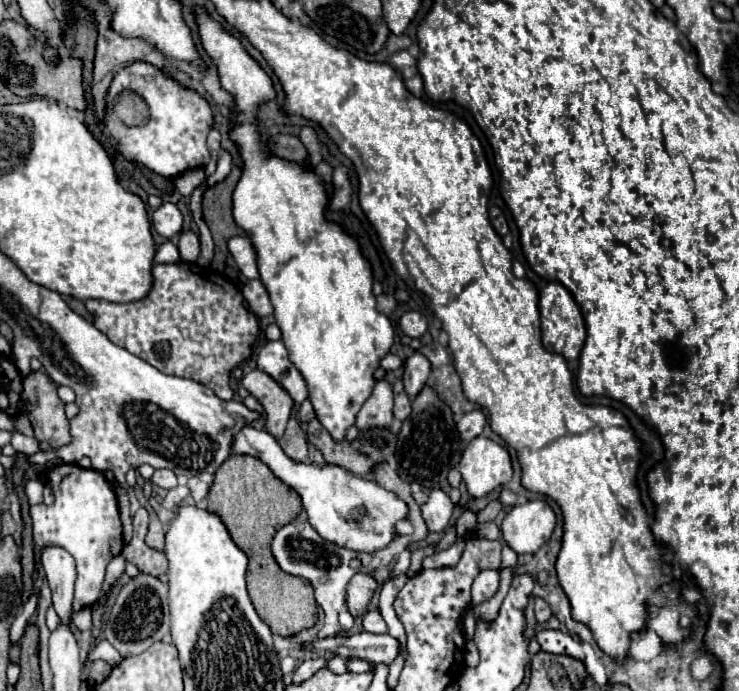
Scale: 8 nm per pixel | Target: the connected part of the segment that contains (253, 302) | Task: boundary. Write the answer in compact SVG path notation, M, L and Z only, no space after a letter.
M249 280L243 288L241 288L249 308L253 314L257 314L259 318L263 316L269 316L273 312L273 306L271 306L271 300L269 300L269 294L265 290L265 286L261 284L261 280Z

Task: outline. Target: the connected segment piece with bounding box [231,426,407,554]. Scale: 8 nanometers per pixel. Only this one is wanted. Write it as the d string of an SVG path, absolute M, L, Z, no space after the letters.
M243 426L231 442L231 454L247 454L265 462L279 480L301 496L309 524L319 532L319 536L337 546L355 552L377 552L395 536L395 522L407 516L407 504L403 504L403 500L399 500L393 492L387 492L373 480L355 476L345 468L335 468L331 464L319 468L315 464L295 462L285 456L279 442L265 430Z

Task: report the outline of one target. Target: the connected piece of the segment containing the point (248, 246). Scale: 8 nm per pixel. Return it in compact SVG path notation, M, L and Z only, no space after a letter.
M235 236L229 240L229 252L233 254L239 270L247 278L259 276L257 272L257 252L253 248L253 242L245 236Z

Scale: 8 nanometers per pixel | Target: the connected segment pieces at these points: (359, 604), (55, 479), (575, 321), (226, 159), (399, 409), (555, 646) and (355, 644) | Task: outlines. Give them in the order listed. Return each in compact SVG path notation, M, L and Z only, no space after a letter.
M355 574L347 586L347 606L351 616L363 616L367 612L367 604L377 590L377 580L369 574Z
M61 464L59 468L51 468L45 480L55 492L55 502L51 506L31 506L33 540L41 550L47 546L61 546L75 558L77 584L73 610L81 610L99 598L105 568L109 560L123 550L117 494L101 472L85 470L77 464Z
M549 282L541 290L539 310L541 310L543 346L549 352L563 354L567 360L577 360L579 358L579 352L583 348L583 340L585 340L585 320L583 320L583 314L579 310L577 302L573 300L571 292L563 284L559 284L559 282Z
M223 150L223 152L221 152L221 158L219 158L219 162L217 162L217 169L207 179L208 185L213 186L221 181L222 178L227 178L227 175L231 172L232 166L231 154L229 154L227 150Z
M397 380L393 384L393 392L395 392L395 410L393 410L395 412L395 418L397 420L409 418L409 414L411 414L411 402L409 402L405 390L403 390L403 382L401 380Z
M541 630L541 632L537 632L535 638L541 644L543 652L565 654L565 656L571 656L579 662L585 662L585 652L583 652L581 642L573 640L569 634L561 632L561 630Z
M361 632L349 638L339 638L339 636L323 638L323 640L315 640L313 646L319 652L331 650L341 658L363 658L371 664L377 662L391 664L399 654L399 642L395 638L391 638L389 634L375 636L369 632Z

